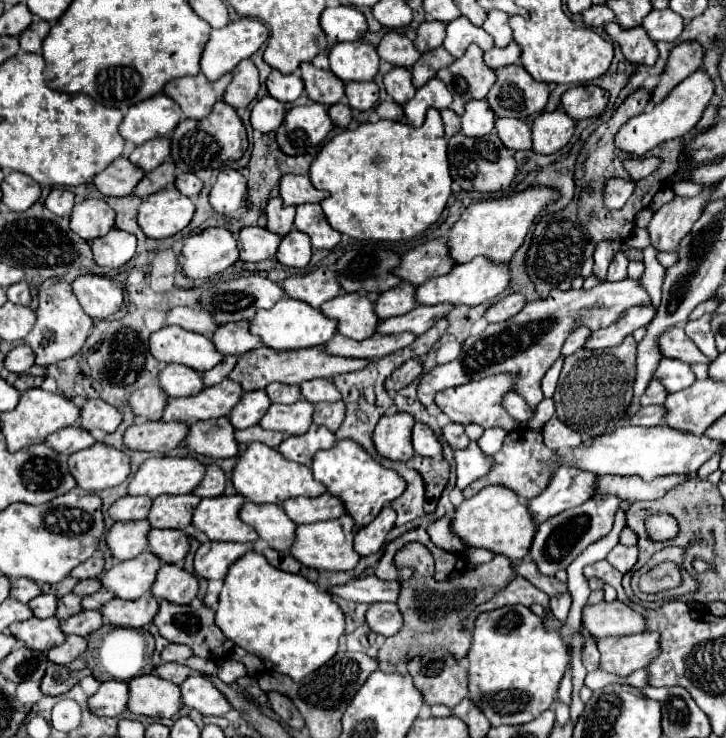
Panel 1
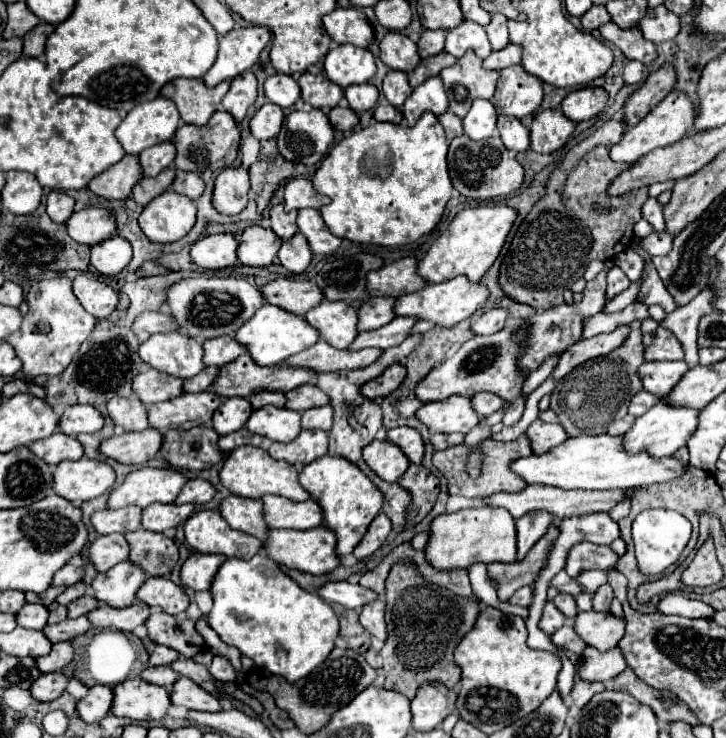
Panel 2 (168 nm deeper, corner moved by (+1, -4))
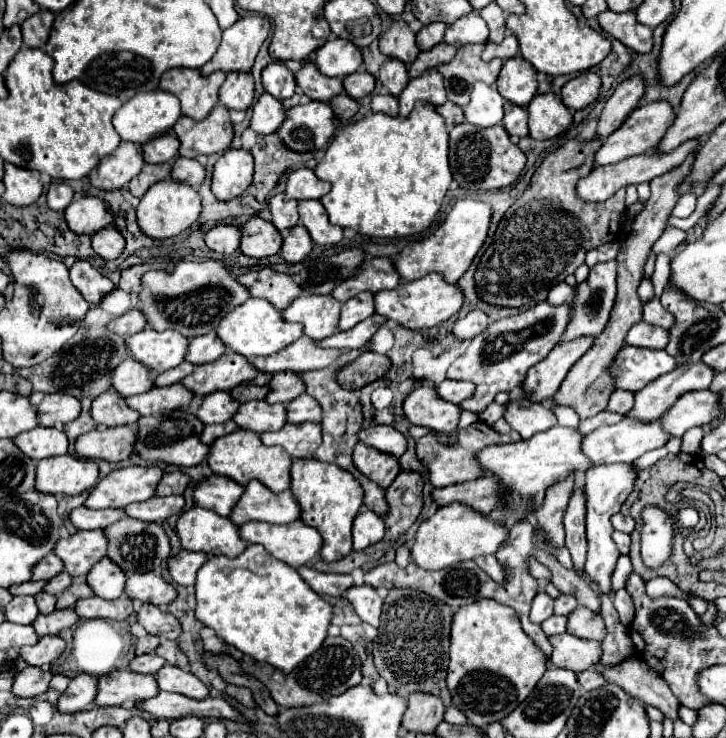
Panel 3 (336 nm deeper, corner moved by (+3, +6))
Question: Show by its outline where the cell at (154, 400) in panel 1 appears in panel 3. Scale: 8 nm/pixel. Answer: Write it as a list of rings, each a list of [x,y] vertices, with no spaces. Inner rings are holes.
[[[114,389],[102,393],[100,397],[96,397],[92,401],[90,415],[98,425],[104,425],[104,427],[136,425],[136,421],[140,419],[140,413],[130,409],[126,405],[126,399],[120,393],[116,393]]]

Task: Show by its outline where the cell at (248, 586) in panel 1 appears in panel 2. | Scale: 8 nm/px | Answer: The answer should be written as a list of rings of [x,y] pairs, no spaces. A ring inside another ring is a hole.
[[[268,557],[226,559],[214,575],[210,593],[214,607],[206,619],[218,637],[226,645],[238,647],[256,665],[282,675],[290,683],[306,677],[334,649],[338,635],[334,609],[318,595],[304,591]]]

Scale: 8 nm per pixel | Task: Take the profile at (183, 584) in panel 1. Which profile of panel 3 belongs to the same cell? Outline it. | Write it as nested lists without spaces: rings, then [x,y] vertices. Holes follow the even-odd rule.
[[[154,571],[130,575],[126,581],[126,595],[158,607],[166,607],[178,597],[174,585],[168,583],[162,575],[156,575]]]

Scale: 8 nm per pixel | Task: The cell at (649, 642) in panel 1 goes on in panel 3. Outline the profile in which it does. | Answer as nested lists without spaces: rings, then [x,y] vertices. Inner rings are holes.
[[[552,635],[550,643],[554,647],[550,661],[556,667],[564,667],[570,671],[586,671],[600,663],[602,659],[602,643],[600,641],[590,641],[590,639],[580,639],[574,635]]]

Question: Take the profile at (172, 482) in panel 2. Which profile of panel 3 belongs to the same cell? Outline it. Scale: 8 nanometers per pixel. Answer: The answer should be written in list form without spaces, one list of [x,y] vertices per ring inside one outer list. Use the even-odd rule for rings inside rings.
[[[130,465],[108,473],[92,489],[86,505],[92,509],[126,507],[134,501],[146,501],[156,495],[164,471],[158,465]]]

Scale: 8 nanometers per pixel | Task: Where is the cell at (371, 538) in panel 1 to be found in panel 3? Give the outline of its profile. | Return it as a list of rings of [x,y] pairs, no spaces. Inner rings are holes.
[[[362,509],[354,519],[352,535],[356,551],[366,549],[372,543],[378,543],[384,537],[384,517],[370,509]]]

